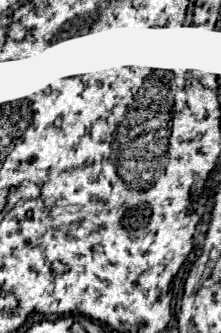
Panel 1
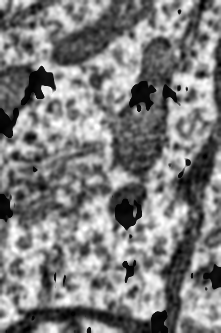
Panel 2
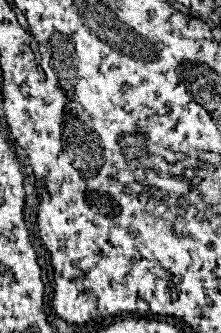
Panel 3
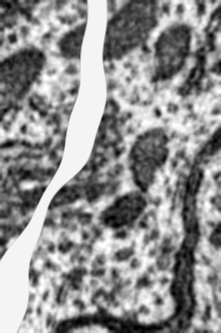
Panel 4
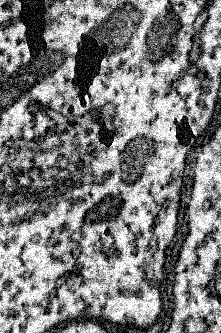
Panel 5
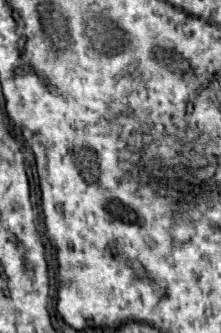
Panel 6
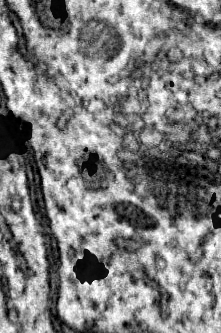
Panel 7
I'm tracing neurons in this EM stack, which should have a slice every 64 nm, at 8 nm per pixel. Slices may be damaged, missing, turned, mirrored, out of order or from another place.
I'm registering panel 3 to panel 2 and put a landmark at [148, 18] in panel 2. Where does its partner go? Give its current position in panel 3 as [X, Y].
[72, 18]

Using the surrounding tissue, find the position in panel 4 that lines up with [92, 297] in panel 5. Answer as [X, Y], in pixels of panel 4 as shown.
[98, 298]

